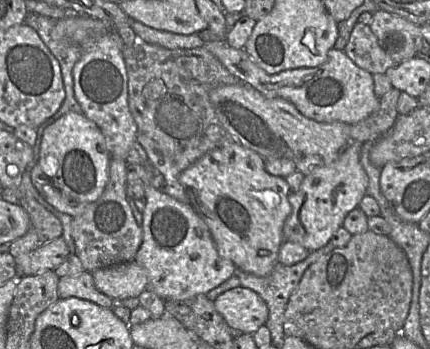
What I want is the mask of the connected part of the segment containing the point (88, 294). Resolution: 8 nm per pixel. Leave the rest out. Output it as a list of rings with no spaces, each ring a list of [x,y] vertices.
[[[84,271],[75,276],[60,277],[58,282],[60,299],[77,297],[92,301],[102,307],[112,308],[115,300],[97,289],[92,273]]]

